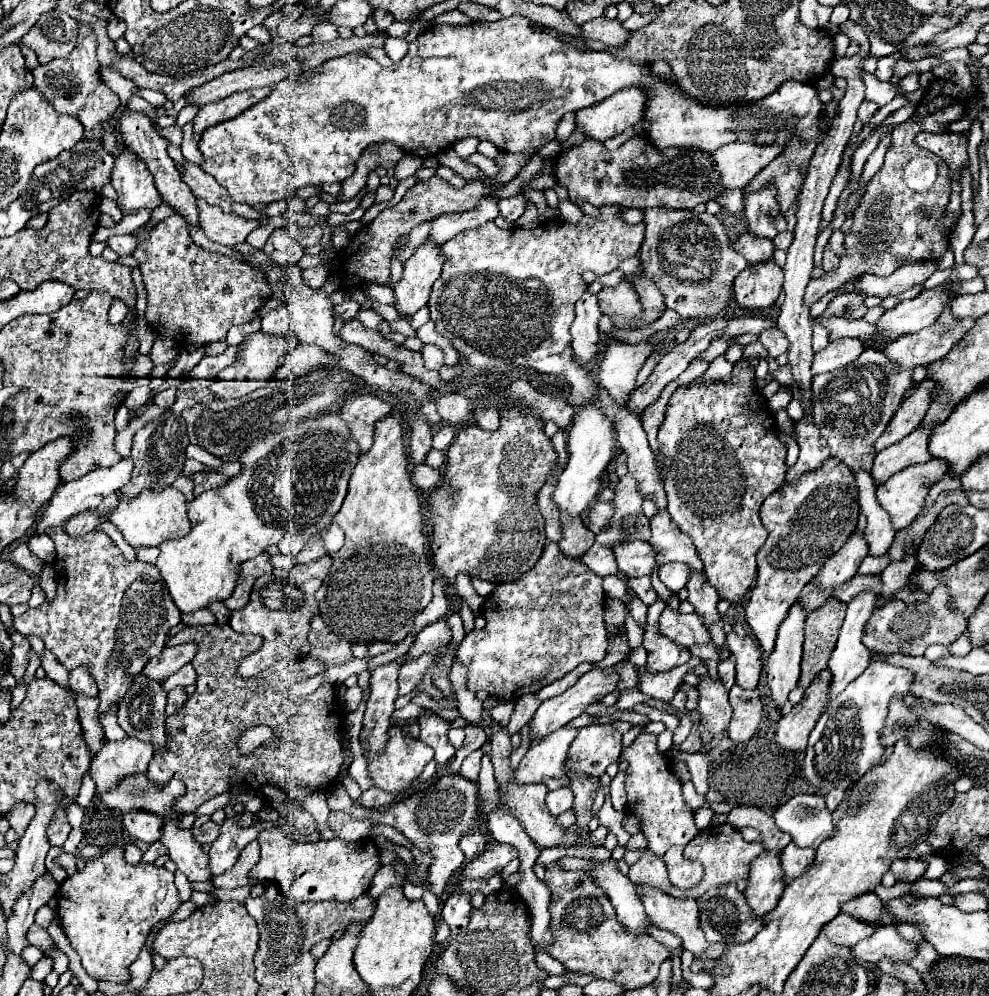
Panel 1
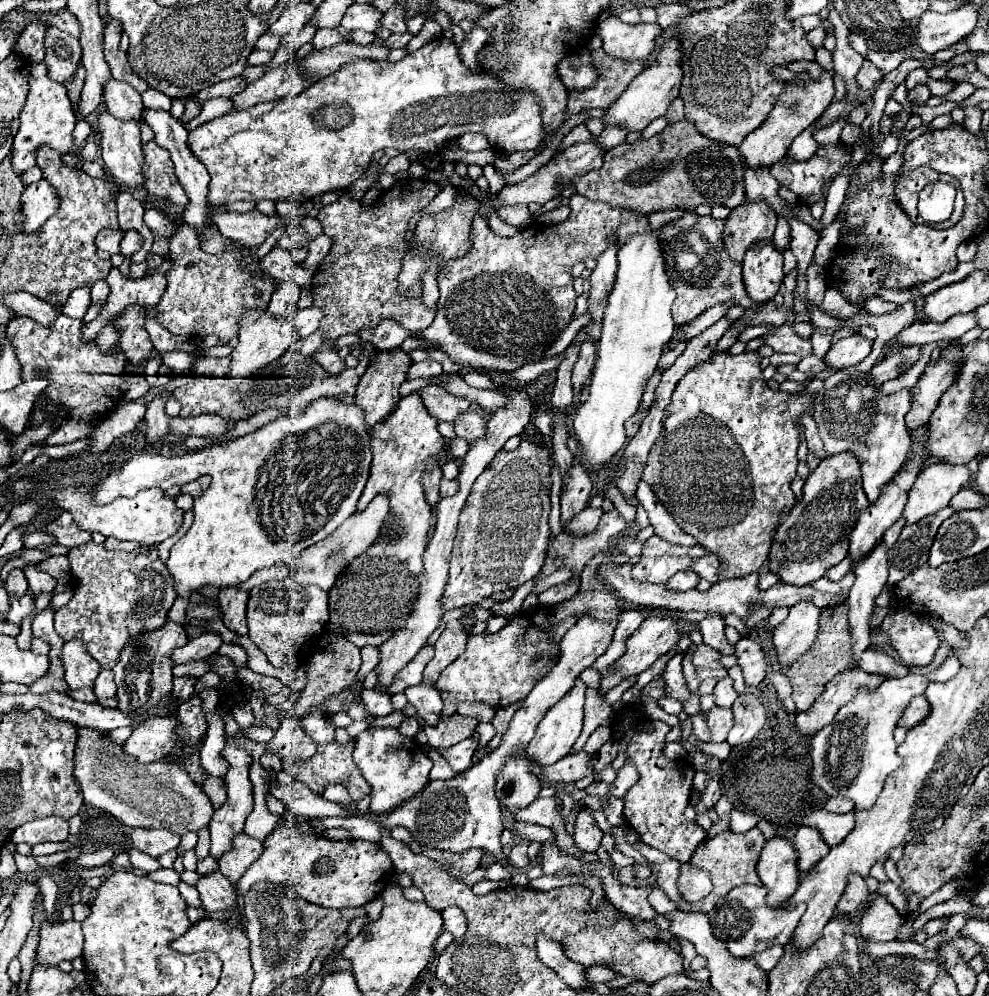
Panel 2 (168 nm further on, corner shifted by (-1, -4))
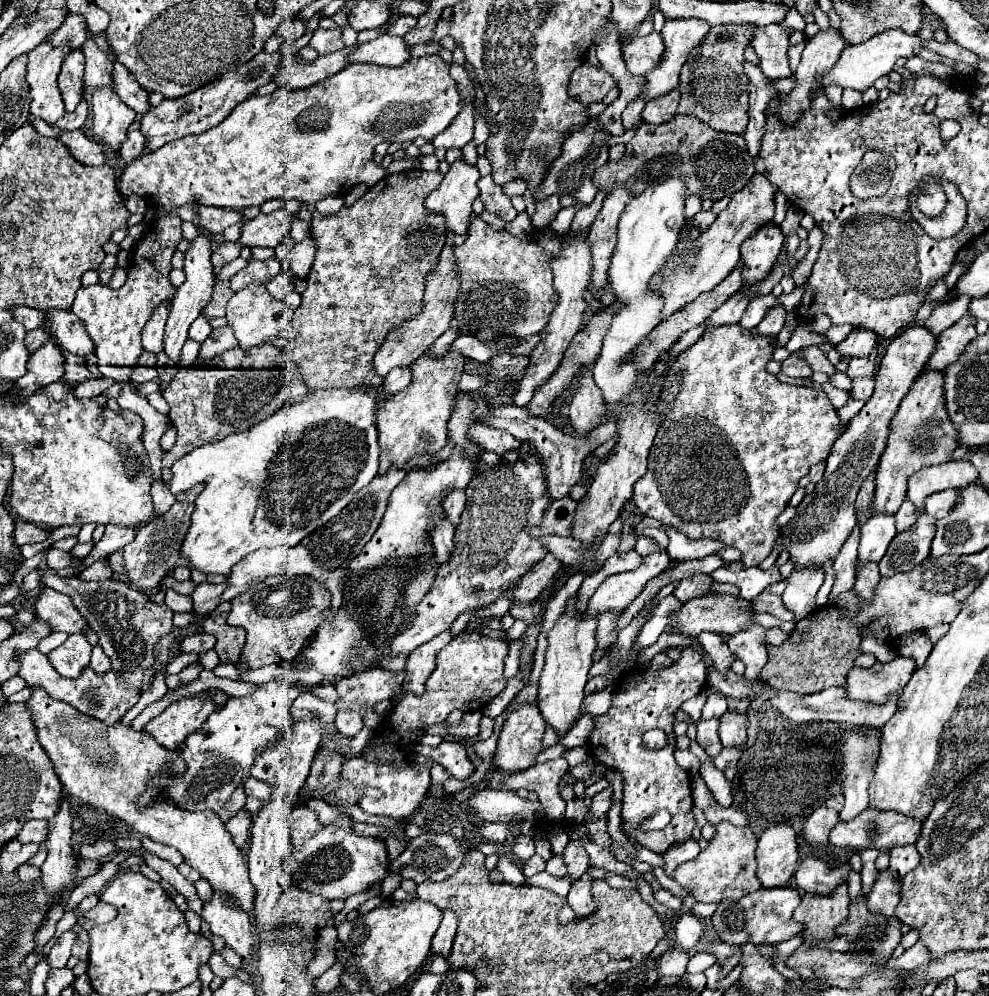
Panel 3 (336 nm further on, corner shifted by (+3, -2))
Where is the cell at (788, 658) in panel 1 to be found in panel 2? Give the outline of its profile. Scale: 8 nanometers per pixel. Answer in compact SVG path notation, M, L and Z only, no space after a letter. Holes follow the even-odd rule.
M799 602L789 608L787 620L773 630L773 644L783 670L789 670L791 664L811 648L819 628L819 612L811 602Z

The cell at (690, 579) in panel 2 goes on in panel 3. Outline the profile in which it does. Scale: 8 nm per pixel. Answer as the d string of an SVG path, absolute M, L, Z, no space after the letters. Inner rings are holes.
M695 574L691 578L685 578L681 580L681 584L677 586L677 590L673 592L673 596L679 600L679 602L689 602L693 598L699 598L699 596L705 596L709 594L711 590L711 578L705 576L705 574Z

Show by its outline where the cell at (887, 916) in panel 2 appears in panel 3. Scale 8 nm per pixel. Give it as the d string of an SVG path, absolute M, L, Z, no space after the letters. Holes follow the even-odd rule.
M883 870L879 872L873 884L873 892L867 896L867 906L885 916L893 916L895 906L899 904L899 892L901 892L901 880L893 878L889 870Z

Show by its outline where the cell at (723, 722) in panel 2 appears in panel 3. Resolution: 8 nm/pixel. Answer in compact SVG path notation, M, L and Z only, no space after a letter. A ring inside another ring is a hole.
M711 718L711 720L701 720L697 724L697 742L699 746L711 756L715 758L719 752L721 752L721 740L719 740L719 734L717 734L717 728L719 728L719 720L717 718Z

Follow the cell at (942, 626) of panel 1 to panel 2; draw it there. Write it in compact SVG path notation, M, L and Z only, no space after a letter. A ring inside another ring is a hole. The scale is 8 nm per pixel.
M891 610L881 624L881 632L887 634L891 648L907 666L931 664L939 646L933 626L923 616L909 610Z

